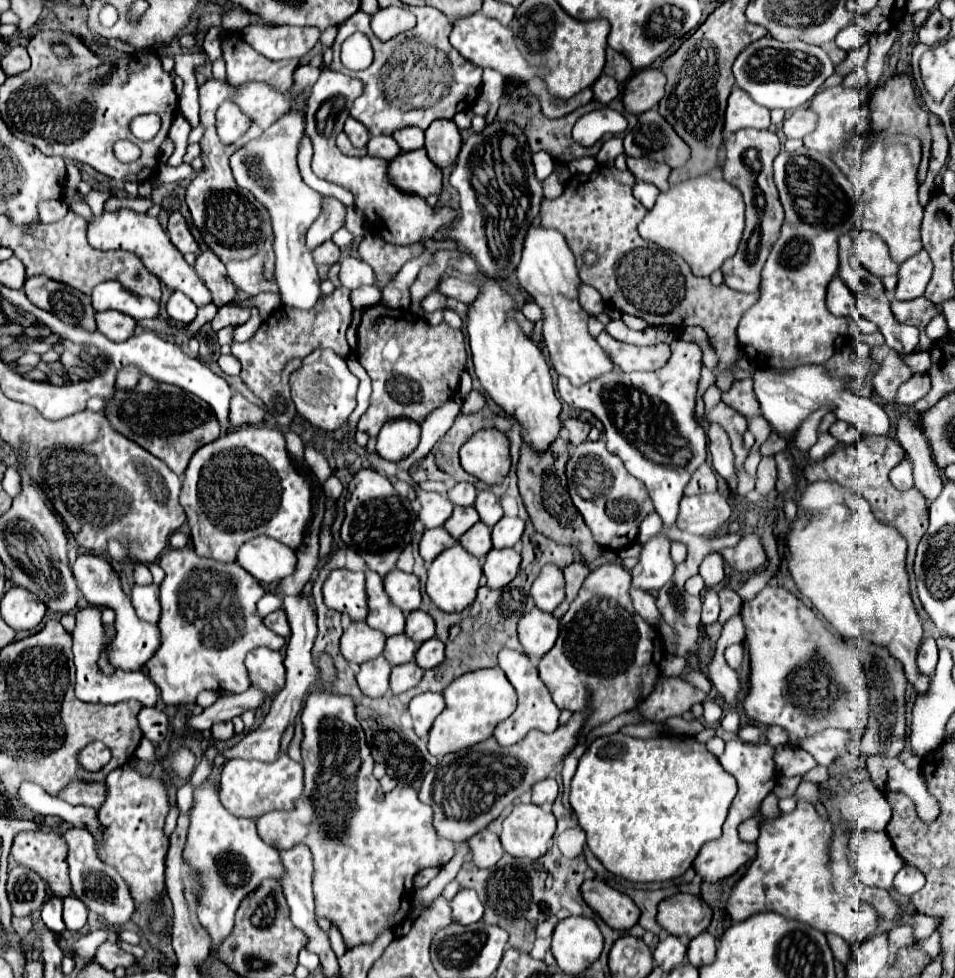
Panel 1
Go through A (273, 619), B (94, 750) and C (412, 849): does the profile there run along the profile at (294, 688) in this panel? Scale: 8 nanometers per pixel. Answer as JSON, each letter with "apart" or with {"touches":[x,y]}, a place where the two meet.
{"A":{"touches":[287,620]},"B":"apart","C":{"touches":[303,701]}}

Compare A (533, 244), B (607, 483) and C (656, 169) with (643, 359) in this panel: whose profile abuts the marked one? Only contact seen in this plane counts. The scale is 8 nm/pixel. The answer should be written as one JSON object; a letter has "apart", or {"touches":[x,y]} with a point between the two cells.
{"A":{"touches":[604,351]},"B":"apart","C":"apart"}

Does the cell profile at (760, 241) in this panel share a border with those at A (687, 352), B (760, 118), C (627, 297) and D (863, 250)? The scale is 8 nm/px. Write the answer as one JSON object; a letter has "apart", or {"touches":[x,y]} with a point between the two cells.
{"A":"apart","B":{"touches":[753,128]},"C":{"touches":[738,290]},"D":"apart"}

